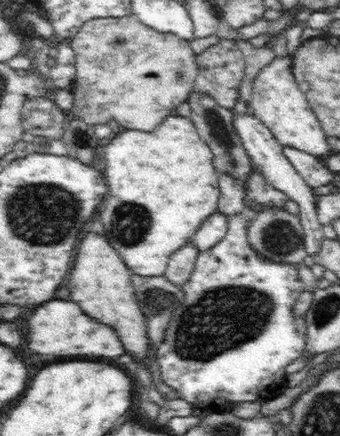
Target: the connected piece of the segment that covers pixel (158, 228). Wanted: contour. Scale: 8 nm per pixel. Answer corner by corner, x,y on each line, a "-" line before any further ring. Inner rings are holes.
180,114
166,117
153,132
120,129
107,141
102,146
106,166
102,171
108,192
99,206
99,216
106,226
104,232
133,274
145,277
164,275
169,257
192,241
201,222
218,209
220,186
214,153
200,137
194,122

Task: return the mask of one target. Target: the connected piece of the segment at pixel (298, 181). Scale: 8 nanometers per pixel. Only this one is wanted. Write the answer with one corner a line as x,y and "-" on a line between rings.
234,112
234,121
232,121
234,130
238,133
240,144
260,171
264,173
266,181
270,186
286,193
290,200
294,200
299,206
299,219
303,226
303,246
308,252
308,261
312,256
320,252
324,242
324,226
320,224
317,217
316,202
317,197
314,189
295,171
295,168
288,162
288,159
282,154
281,144
270,132
270,129
262,124
253,113

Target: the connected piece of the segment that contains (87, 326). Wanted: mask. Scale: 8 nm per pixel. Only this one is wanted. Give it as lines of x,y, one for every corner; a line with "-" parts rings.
50,299
40,304
28,320
28,344
36,354
48,356
48,360
60,360
64,356
86,358
118,358
123,354
122,341
110,325
102,324
82,312
82,307
72,300

